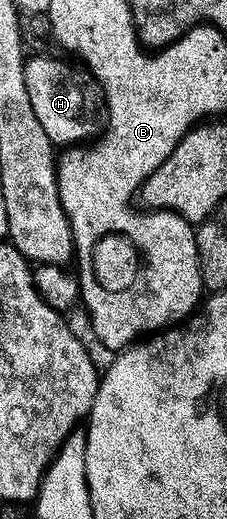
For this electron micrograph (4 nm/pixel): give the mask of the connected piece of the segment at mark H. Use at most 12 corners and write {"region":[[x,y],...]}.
{"region":[[30,54],[23,81],[54,145],[100,136],[84,89],[60,58]]}

